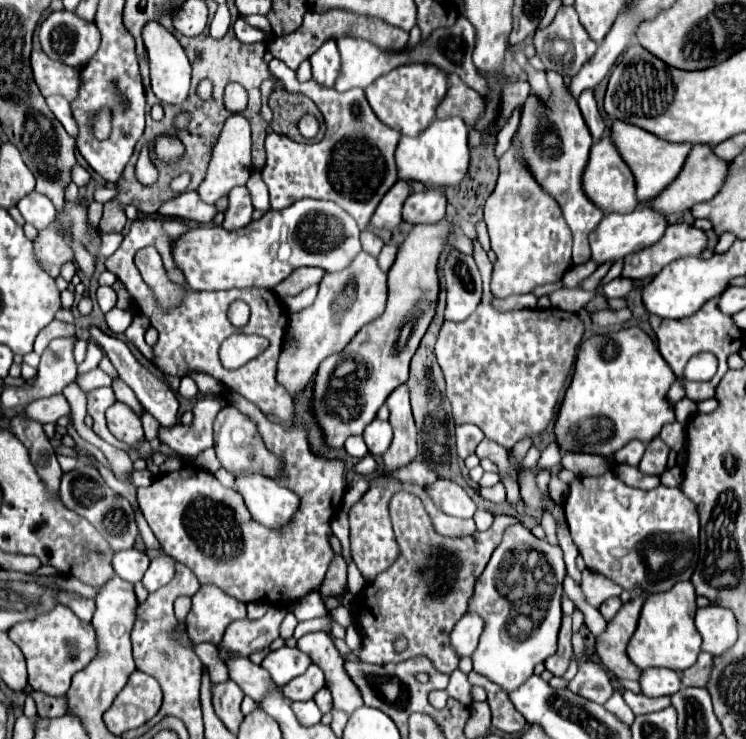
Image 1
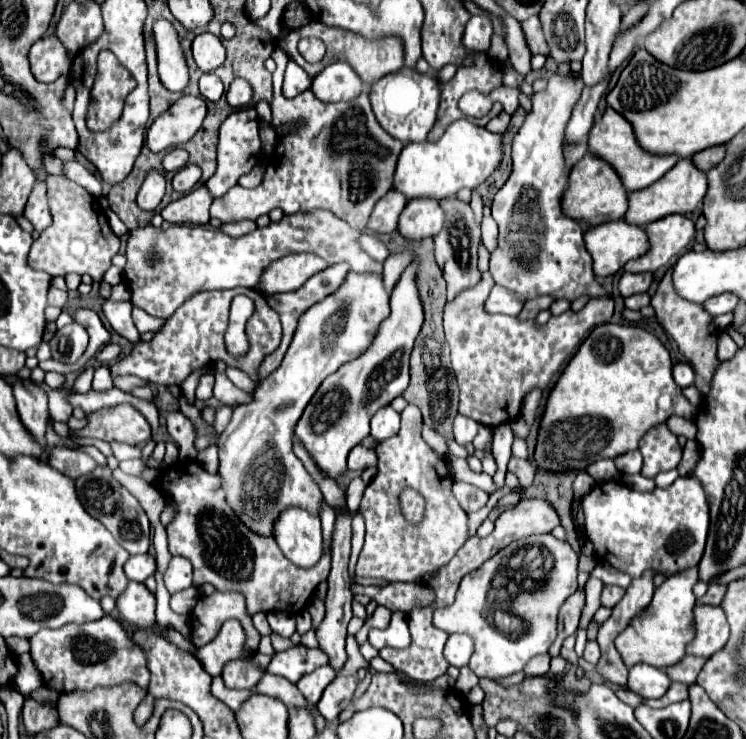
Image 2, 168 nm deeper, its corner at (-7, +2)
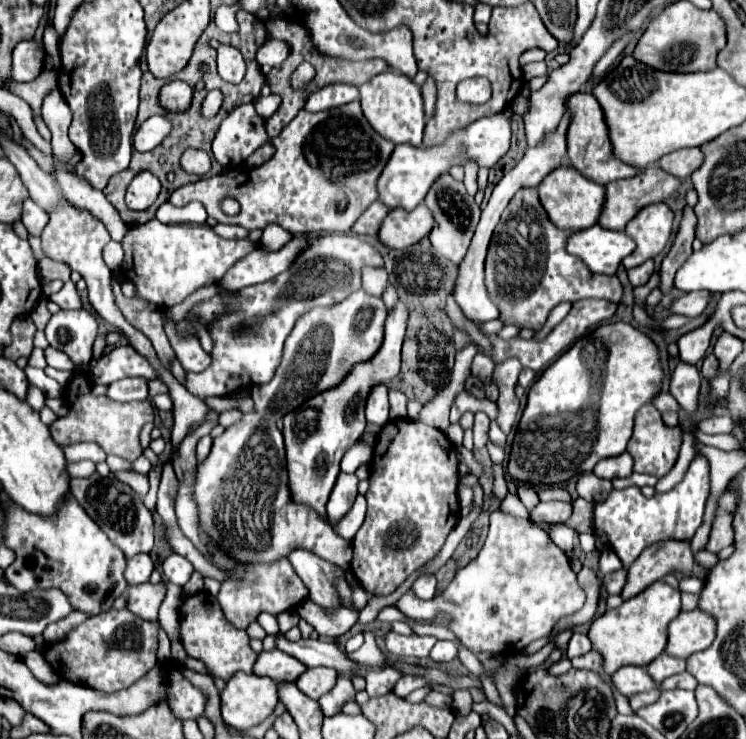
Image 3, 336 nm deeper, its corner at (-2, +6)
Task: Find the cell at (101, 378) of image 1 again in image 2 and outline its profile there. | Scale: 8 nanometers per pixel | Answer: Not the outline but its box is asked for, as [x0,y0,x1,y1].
[113,376,147,390]

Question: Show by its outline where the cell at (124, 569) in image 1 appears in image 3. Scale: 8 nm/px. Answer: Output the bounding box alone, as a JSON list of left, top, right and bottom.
[124,554,154,586]

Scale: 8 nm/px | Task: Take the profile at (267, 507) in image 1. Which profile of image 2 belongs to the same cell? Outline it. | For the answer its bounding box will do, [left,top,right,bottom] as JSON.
[273,506,323,566]

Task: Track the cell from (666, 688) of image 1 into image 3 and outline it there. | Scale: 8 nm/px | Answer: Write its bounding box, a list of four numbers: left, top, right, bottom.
[612,666,656,698]

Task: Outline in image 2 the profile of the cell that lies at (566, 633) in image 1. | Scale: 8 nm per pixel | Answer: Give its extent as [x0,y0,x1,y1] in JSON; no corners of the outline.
[549,590,585,658]

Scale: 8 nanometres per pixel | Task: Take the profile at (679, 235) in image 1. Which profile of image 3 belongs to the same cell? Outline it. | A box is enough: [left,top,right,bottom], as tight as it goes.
[622,202,674,268]

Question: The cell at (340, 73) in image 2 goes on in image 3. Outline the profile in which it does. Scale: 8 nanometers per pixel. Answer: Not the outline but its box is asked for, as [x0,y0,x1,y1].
[304,84,358,112]

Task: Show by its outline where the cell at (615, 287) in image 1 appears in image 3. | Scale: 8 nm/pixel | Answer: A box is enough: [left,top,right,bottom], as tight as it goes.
[628,260,654,286]

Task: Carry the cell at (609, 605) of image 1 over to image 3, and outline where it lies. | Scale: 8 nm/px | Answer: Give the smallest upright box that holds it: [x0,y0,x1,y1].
[604,568,628,594]

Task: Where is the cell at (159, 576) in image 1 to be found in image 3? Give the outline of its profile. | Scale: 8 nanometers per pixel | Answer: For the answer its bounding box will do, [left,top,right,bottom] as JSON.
[162,554,194,586]

